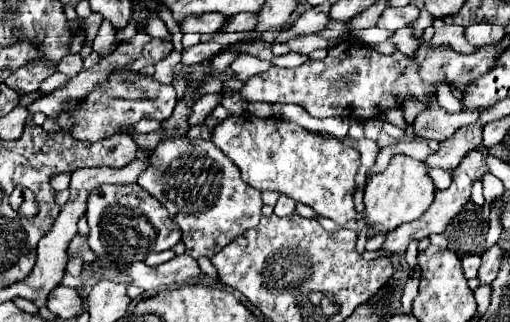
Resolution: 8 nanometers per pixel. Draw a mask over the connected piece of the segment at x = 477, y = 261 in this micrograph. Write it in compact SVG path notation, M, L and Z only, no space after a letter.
M468 254L462 258L462 268L464 268L464 276L470 280L470 278L476 278L478 276L478 268L482 264L482 256L480 254Z

